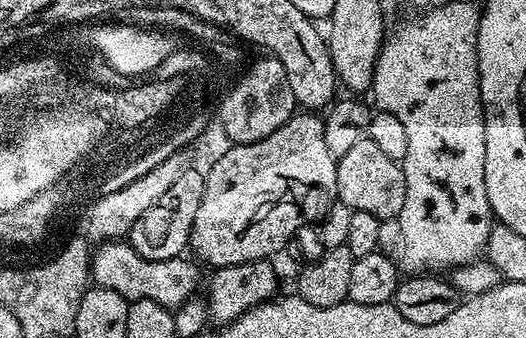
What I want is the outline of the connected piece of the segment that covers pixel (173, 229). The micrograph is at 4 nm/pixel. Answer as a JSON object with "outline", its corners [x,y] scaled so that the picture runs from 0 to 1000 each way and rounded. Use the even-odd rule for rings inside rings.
{"outline":[[[346,503],[344,521],[310,571],[310,583],[302,583],[297,607],[279,618],[264,654],[257,654],[241,698],[245,722],[274,766],[310,772],[338,763],[359,728],[359,689],[367,675],[371,627],[378,618],[378,595],[386,595],[388,556],[390,521],[380,503]]]}

